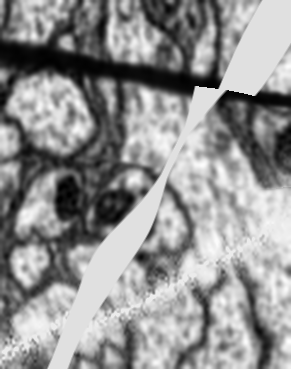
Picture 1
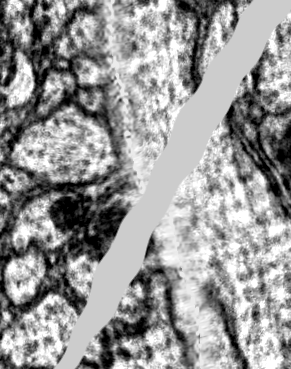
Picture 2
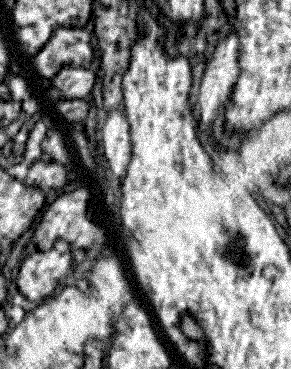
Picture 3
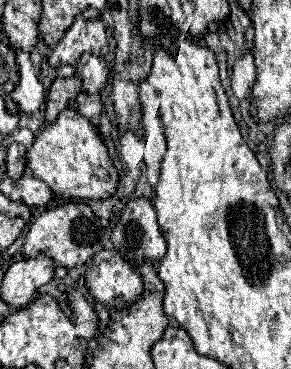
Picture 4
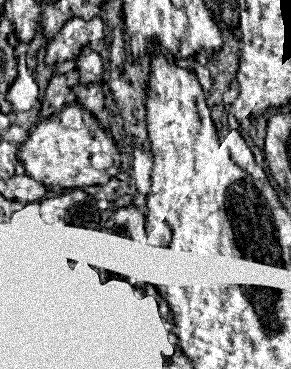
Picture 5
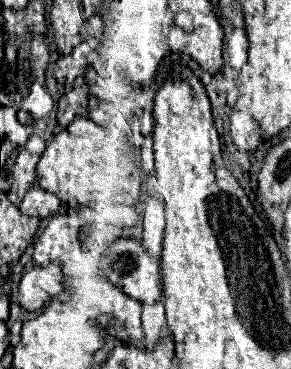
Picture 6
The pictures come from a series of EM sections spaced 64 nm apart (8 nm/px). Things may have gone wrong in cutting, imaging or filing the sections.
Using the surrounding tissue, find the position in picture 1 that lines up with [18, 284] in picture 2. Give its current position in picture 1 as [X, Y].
[23, 269]

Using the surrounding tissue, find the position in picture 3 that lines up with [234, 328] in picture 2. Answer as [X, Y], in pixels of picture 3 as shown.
[212, 329]

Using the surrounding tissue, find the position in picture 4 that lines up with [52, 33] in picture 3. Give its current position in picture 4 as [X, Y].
[75, 19]

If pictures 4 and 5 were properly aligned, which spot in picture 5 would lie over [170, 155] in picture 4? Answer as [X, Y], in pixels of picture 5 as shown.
[157, 162]

